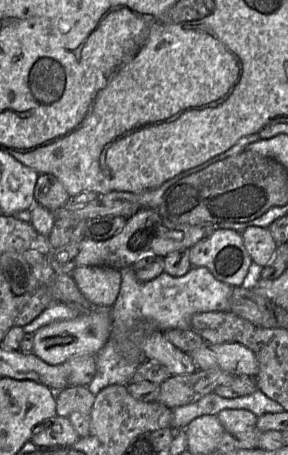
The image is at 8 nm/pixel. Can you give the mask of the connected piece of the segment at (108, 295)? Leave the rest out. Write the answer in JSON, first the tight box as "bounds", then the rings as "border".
{"bounds":[70,266,121,307],"border":[[[101,266],[75,267],[70,273],[82,295],[93,305],[111,307],[121,287],[117,269]]]}

